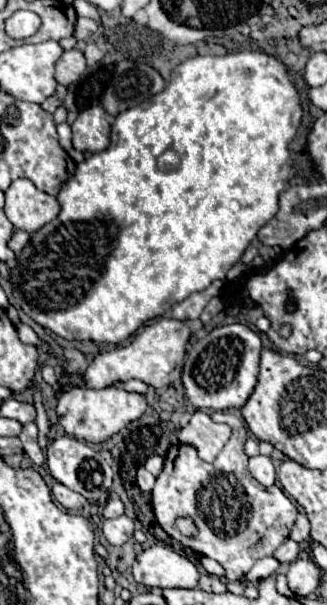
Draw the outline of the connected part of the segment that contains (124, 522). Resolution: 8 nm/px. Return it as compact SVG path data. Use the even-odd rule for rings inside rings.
M125 514L113 520L103 520L103 536L111 546L123 546L133 536L133 520Z

